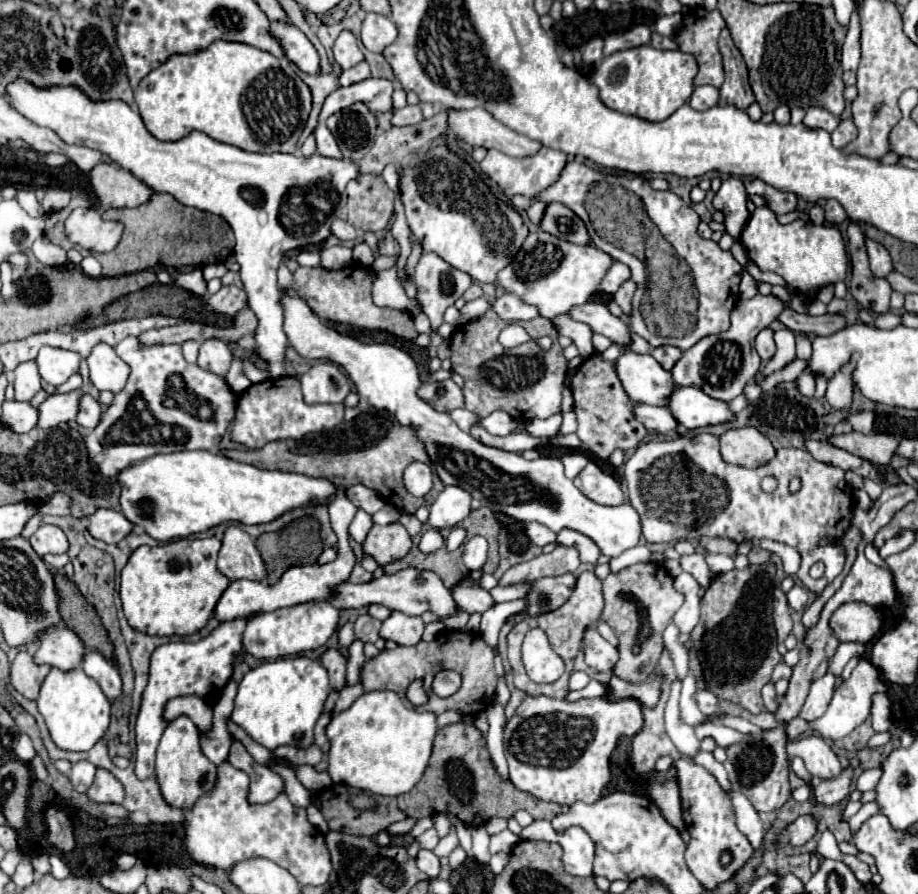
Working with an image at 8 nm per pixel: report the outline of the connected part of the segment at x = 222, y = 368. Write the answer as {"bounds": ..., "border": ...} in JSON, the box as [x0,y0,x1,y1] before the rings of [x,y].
{"bounds":[197,338,233,376],"border":[[[211,338],[211,340],[205,340],[199,346],[197,364],[203,366],[205,370],[211,370],[219,376],[225,376],[231,362],[233,362],[233,356],[231,356],[231,350],[229,350],[227,342],[223,342],[219,338]]]}

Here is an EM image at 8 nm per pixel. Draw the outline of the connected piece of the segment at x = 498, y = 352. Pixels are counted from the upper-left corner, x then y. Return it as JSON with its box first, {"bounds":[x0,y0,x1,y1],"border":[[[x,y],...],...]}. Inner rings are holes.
{"bounds":[449,306,567,422],"border":[[[489,306],[489,310],[481,318],[467,322],[453,332],[449,340],[451,370],[465,380],[465,408],[479,416],[489,416],[495,410],[505,410],[517,422],[549,418],[561,412],[561,392],[567,376],[567,360],[563,356],[563,348],[557,342],[557,330],[553,322],[541,316],[527,322],[519,322],[531,338],[529,342],[511,350],[503,348],[497,340],[499,332],[507,324],[509,322],[501,320],[493,312],[493,306]],[[543,336],[549,336],[553,340],[551,350],[547,352],[537,344],[537,340]]]}

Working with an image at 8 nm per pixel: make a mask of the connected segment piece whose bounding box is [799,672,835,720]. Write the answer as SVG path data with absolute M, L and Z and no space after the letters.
M827 672L821 678L817 678L811 684L807 702L805 702L805 706L803 706L803 710L801 710L799 716L807 718L807 720L815 720L815 718L823 716L825 710L827 710L827 704L831 702L833 690L835 690L835 676L831 672Z

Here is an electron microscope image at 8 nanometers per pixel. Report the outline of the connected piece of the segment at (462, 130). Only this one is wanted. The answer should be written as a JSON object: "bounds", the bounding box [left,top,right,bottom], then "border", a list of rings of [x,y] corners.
{"bounds":[447,110,541,158],"border":[[[447,110],[449,132],[469,146],[495,148],[513,158],[527,158],[541,150],[541,142],[531,140],[499,120],[495,120],[487,110]]]}

